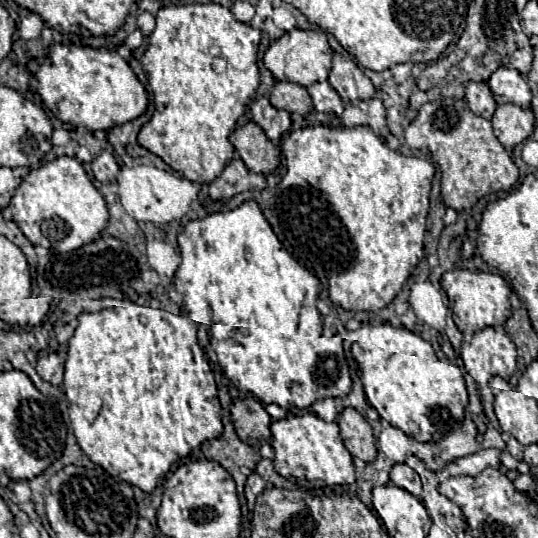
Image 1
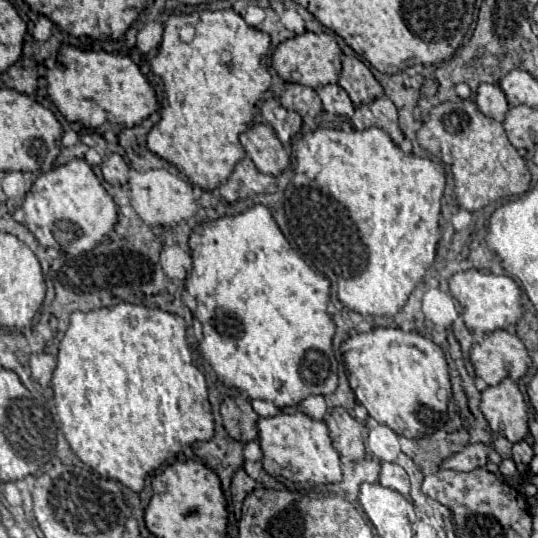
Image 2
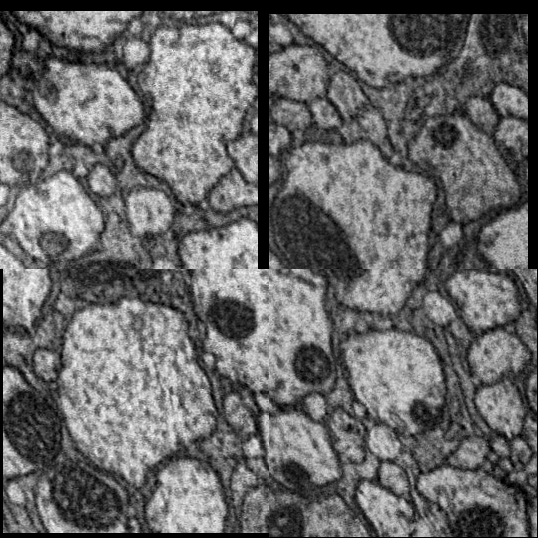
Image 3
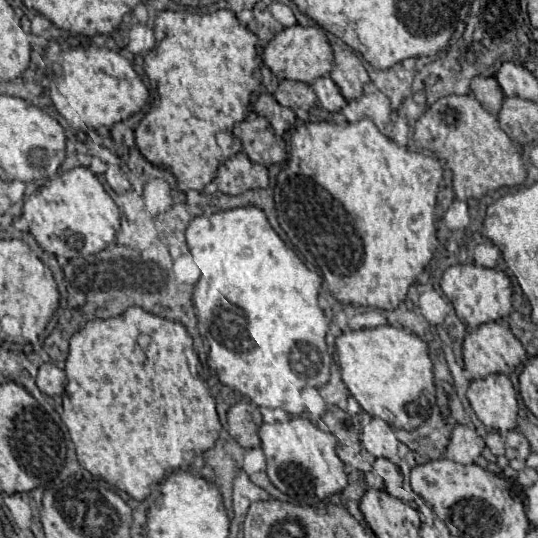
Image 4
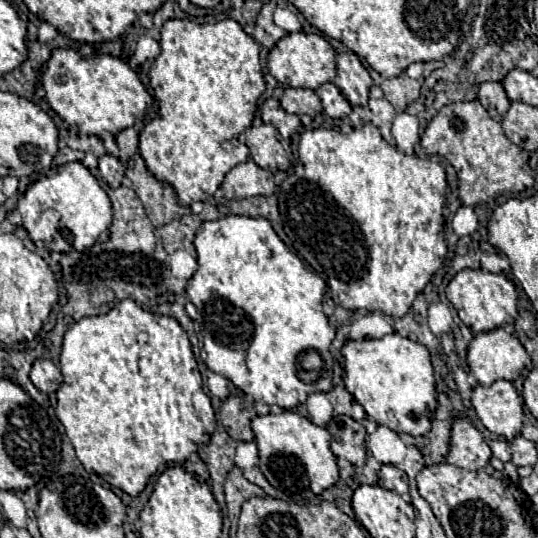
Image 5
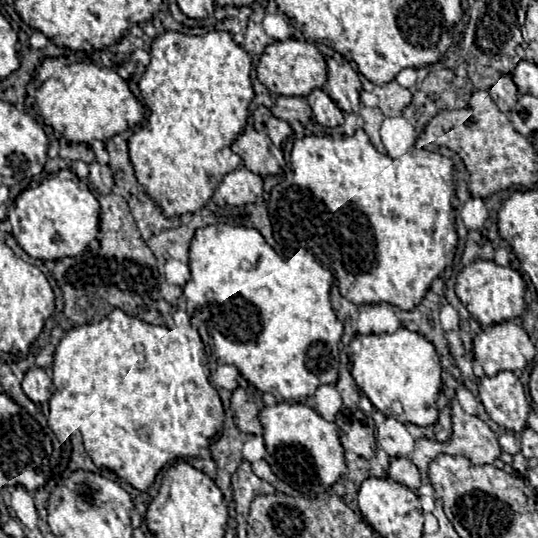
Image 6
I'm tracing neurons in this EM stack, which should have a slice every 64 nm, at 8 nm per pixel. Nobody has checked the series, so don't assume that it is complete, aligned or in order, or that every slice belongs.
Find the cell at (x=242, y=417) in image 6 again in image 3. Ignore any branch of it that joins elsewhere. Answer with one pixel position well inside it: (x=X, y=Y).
(x=241, y=410)

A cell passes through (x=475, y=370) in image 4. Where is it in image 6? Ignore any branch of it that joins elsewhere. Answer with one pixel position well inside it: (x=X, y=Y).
(x=505, y=347)

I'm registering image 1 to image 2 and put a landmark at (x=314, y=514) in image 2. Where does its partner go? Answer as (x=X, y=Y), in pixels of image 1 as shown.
(x=325, y=516)

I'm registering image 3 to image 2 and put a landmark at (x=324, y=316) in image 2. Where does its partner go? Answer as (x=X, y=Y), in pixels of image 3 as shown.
(x=323, y=314)

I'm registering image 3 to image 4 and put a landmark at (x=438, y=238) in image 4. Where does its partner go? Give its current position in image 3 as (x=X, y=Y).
(x=433, y=257)

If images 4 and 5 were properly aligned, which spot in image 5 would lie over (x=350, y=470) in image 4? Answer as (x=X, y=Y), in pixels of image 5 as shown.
(x=344, y=464)

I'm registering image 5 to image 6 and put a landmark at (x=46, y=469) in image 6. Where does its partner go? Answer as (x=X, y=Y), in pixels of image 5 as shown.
(x=38, y=476)

